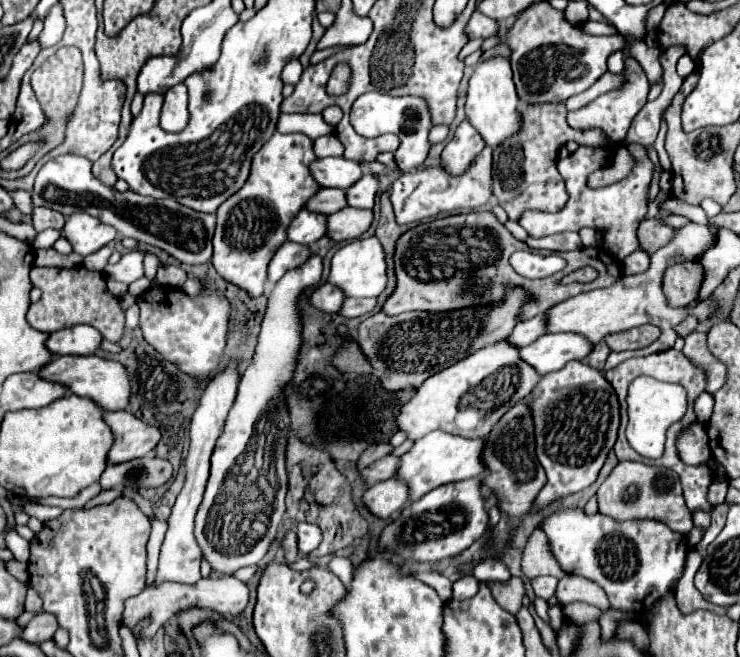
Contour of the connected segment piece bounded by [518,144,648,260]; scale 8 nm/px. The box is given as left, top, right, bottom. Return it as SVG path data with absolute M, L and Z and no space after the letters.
M630 144L628 150L634 152L634 158L636 158L636 168L630 172L630 176L612 186L592 190L586 186L586 178L592 170L596 170L596 150L598 150L598 154L602 154L602 162L612 162L612 148L608 148L608 146L604 146L604 148L580 146L574 154L570 154L568 158L558 162L558 170L560 170L560 174L568 186L568 194L570 194L568 204L560 212L548 214L548 212L530 210L518 218L518 224L534 238L556 234L556 232L566 232L566 230L578 232L584 226L594 228L594 230L604 228L604 248L618 260L624 260L628 254L632 254L636 250L636 226L648 208L648 156L646 156L644 146Z

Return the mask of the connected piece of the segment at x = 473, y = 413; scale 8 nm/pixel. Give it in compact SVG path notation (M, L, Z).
M496 342L486 346L454 366L430 376L400 408L396 416L398 430L406 432L408 440L418 440L432 430L444 430L454 436L482 438L502 418L510 406L530 396L532 388L540 380L538 372L520 360L518 350L510 344Z

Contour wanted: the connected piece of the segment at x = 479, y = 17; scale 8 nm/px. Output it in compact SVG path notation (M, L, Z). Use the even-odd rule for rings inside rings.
M476 10L472 14L468 26L466 26L466 34L470 38L490 38L490 36L496 36L498 34L498 22Z

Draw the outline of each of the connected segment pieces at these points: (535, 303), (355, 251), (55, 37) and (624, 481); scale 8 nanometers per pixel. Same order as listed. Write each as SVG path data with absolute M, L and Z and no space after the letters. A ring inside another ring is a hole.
M468 212L468 214L456 214L456 216L446 216L434 222L424 222L418 224L410 230L406 230L394 248L394 270L396 270L396 290L388 296L388 300L382 306L382 312L394 316L394 314L402 314L408 310L424 310L424 312L450 312L456 308L476 308L476 306L488 306L488 308L496 308L496 304L504 302L504 296L508 290L512 288L522 288L530 294L532 302L524 304L520 310L520 322L530 320L532 316L540 314L542 310L550 308L550 300L560 302L566 296L572 296L578 286L574 284L574 288L570 290L570 286L562 286L558 284L562 280L562 276L570 274L576 270L576 266L594 266L598 270L598 278L590 284L582 284L582 290L596 290L596 288L604 288L610 286L614 282L614 276L620 274L620 264L616 258L612 258L608 252L604 252L602 248L580 248L580 250L572 250L572 252L558 252L564 260L566 260L566 268L560 274L554 274L546 280L518 280L518 274L514 272L514 268L510 266L510 254L516 250L528 250L528 246L524 242L518 242L506 228L504 224L500 224L496 220L496 216L492 212Z
M372 236L352 240L350 244L342 246L332 258L328 282L340 288L346 298L376 298L386 288L386 262L380 242Z
M56 4L56 6L50 10L50 14L48 14L46 22L44 22L44 30L42 30L40 36L38 36L38 42L40 42L40 48L42 48L42 50L58 44L58 40L60 40L62 34L64 34L64 28L66 28L64 24L66 24L66 22L64 22L64 16L62 16L62 6Z
M618 462L618 466L598 488L596 498L598 512L612 516L614 520L660 520L680 534L686 534L694 526L692 514L684 504L680 478L668 468L646 466L640 462Z

